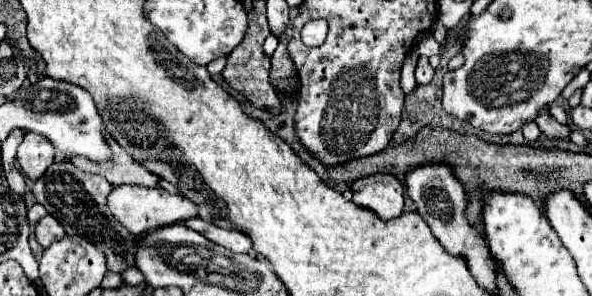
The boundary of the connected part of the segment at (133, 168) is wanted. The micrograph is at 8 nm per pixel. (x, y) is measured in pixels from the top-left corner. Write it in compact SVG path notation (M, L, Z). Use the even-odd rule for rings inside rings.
M105 131L103 139L111 147L111 159L107 161L87 161L83 155L73 155L71 163L77 165L83 171L91 171L97 175L103 175L113 185L145 185L145 187L157 187L159 177L149 173L143 165L135 163L131 155Z

